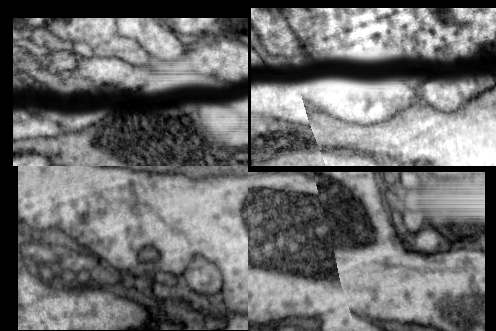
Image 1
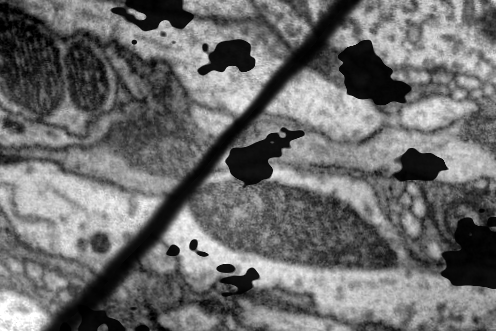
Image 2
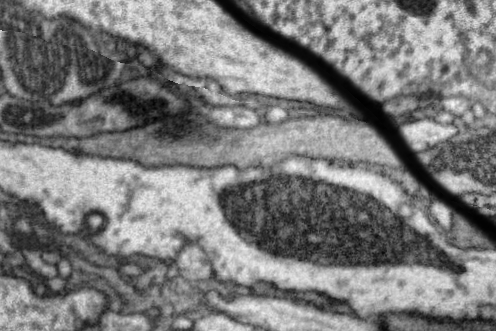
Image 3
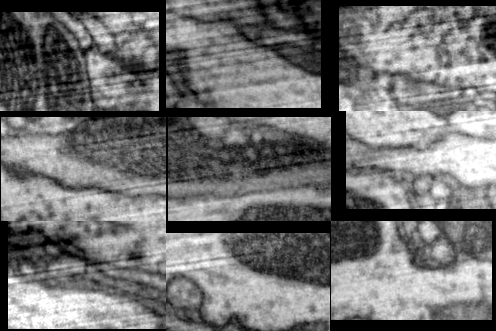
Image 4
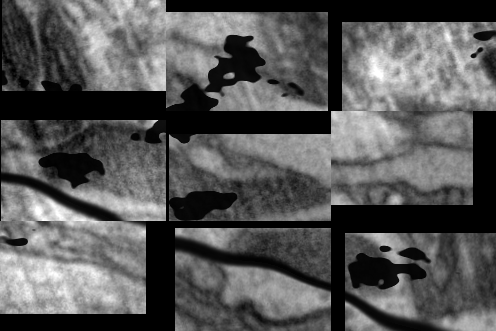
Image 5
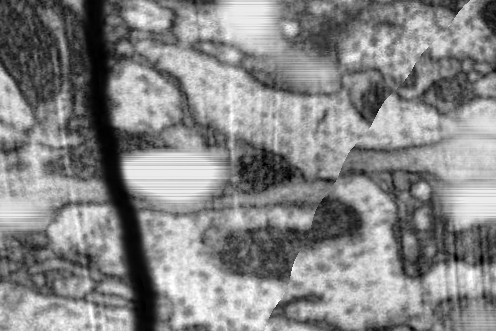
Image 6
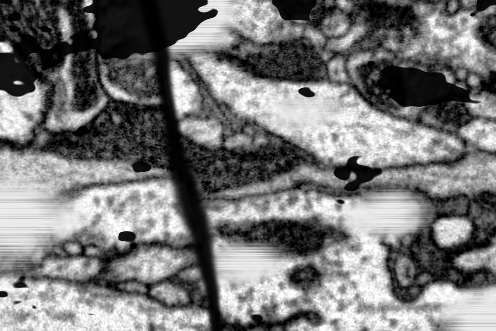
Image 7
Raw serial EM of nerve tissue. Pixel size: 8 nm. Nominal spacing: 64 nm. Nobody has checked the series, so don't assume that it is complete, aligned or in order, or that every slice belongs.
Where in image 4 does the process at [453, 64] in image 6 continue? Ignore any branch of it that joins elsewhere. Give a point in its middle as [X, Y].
[408, 92]

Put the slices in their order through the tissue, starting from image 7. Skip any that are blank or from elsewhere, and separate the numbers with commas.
7, 6, 5, 4, 1, 2, 3

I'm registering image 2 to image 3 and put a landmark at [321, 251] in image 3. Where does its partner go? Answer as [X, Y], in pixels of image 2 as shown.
[283, 249]

